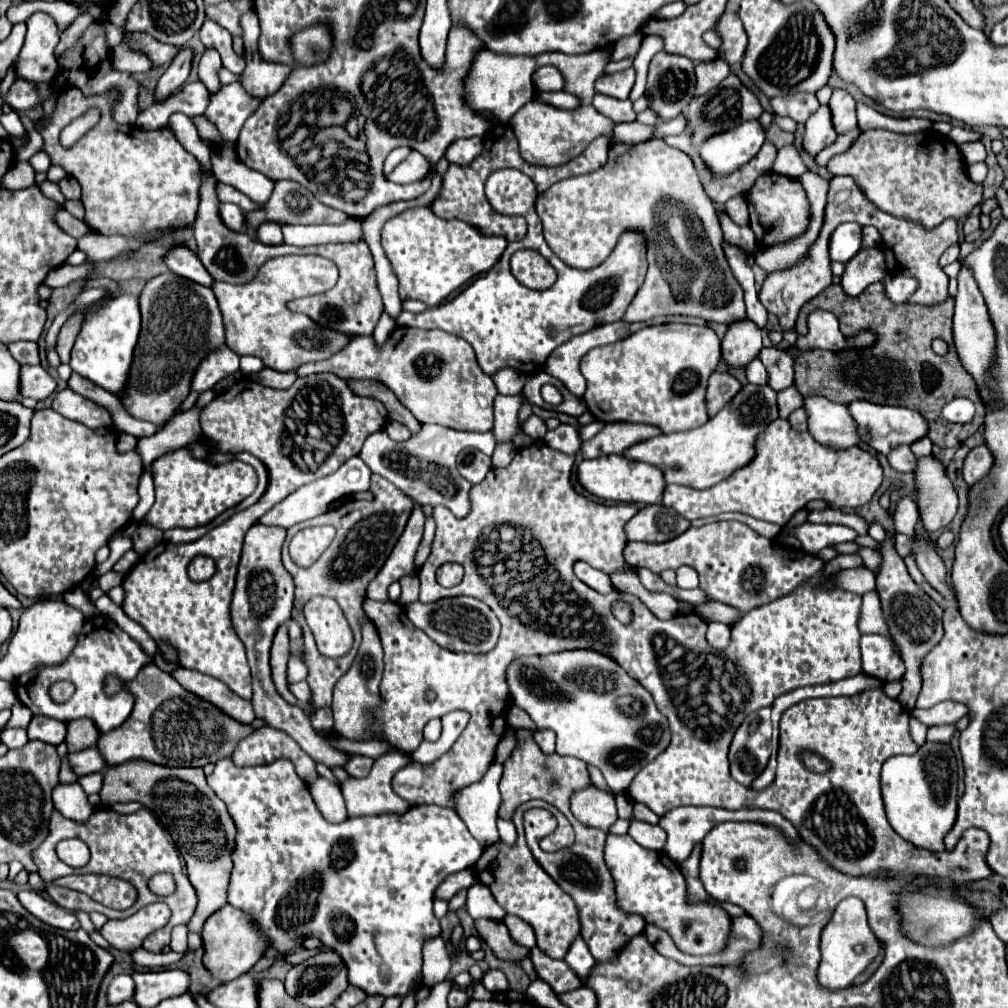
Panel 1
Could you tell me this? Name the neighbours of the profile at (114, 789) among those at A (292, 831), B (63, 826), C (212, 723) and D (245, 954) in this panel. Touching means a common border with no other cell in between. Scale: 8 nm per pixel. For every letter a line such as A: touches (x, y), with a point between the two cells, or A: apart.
A: touches (234, 836)
B: touches (181, 856)
C: touches (138, 758)
D: touches (209, 917)

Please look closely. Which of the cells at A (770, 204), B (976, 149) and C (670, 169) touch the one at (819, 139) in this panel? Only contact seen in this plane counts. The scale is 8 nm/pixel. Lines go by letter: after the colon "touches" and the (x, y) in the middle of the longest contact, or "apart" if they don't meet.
A: apart
B: apart
C: apart

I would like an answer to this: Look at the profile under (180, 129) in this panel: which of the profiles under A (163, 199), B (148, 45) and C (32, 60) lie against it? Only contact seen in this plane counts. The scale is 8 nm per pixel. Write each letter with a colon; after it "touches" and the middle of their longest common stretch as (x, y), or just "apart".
A: touches (181, 144)
B: apart
C: apart

